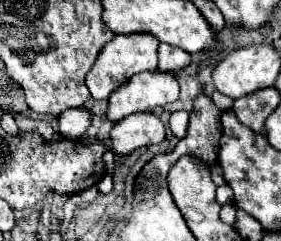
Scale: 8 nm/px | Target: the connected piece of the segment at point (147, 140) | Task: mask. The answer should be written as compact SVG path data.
M154 113L130 115L126 121L114 123L110 131L112 151L120 157L128 157L138 147L158 145L164 141L164 137L164 125Z

